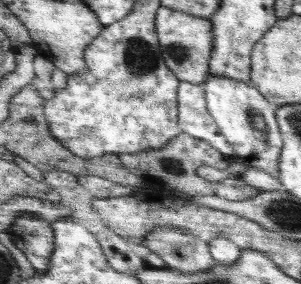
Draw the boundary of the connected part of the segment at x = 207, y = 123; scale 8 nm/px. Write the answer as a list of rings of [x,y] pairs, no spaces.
[[[181,82],[178,89],[178,110],[178,124],[181,131],[207,142],[233,160],[237,159],[238,154],[234,147],[228,143],[207,108],[206,90],[202,90],[199,85],[192,82]]]

